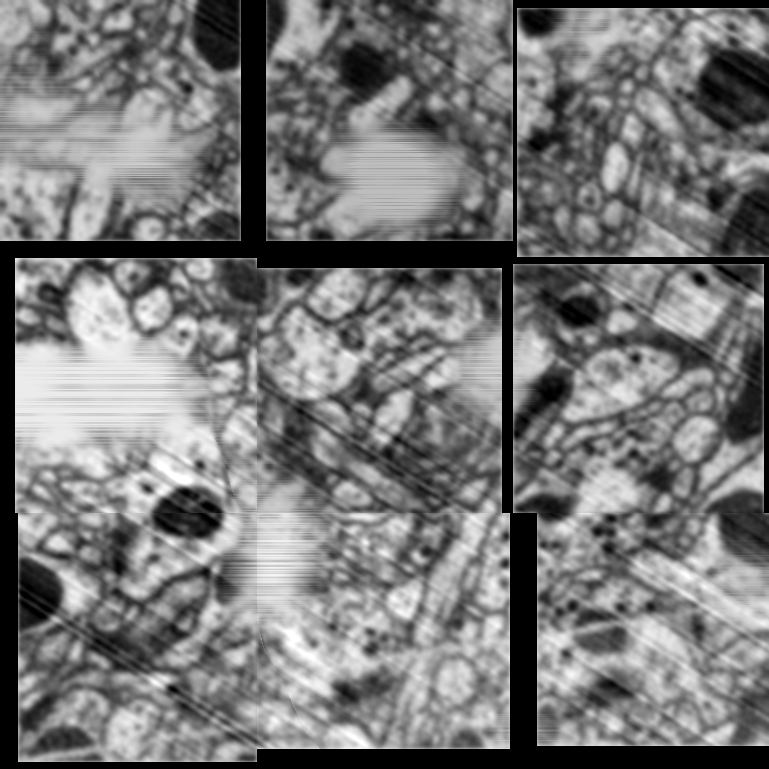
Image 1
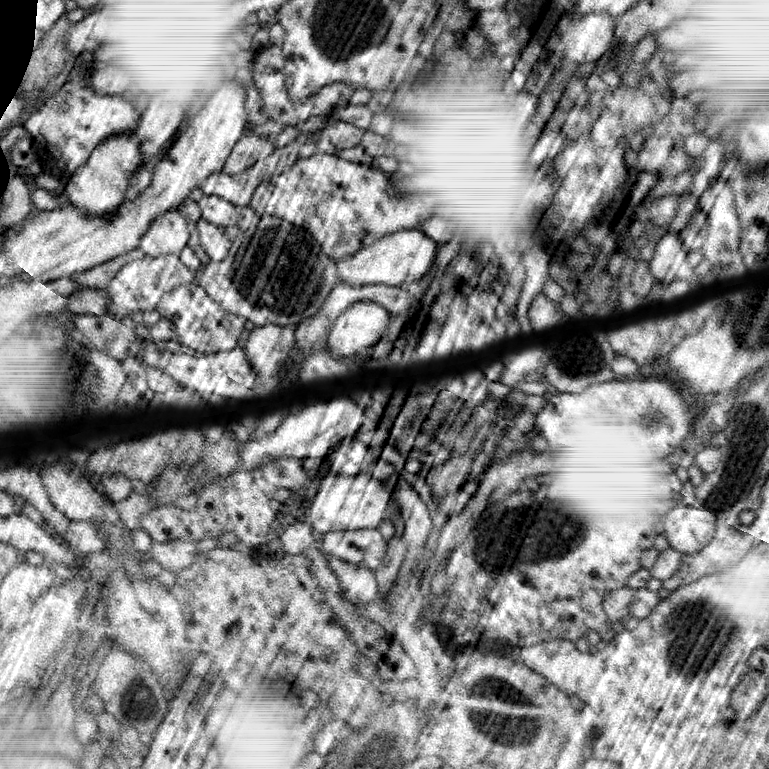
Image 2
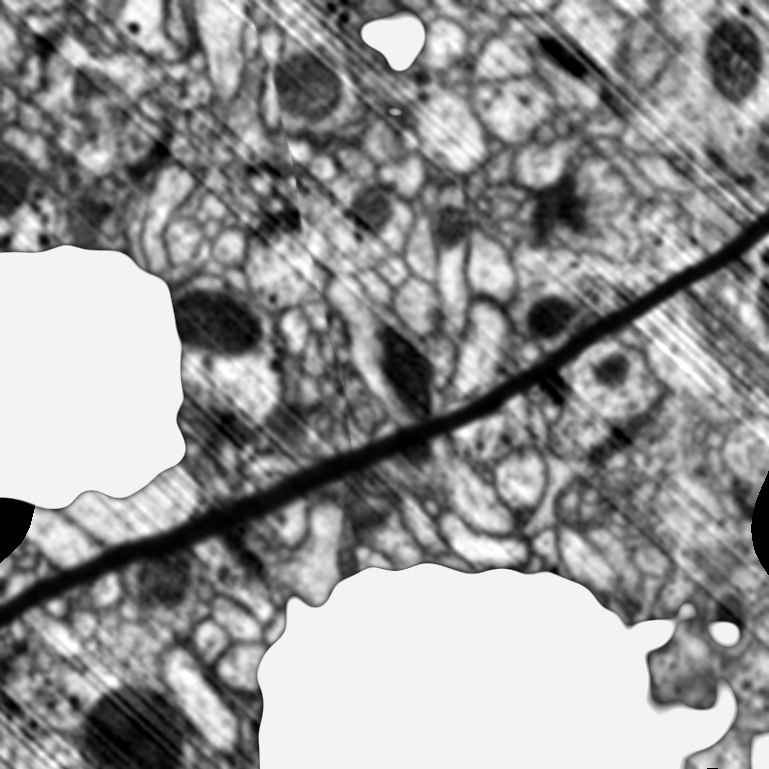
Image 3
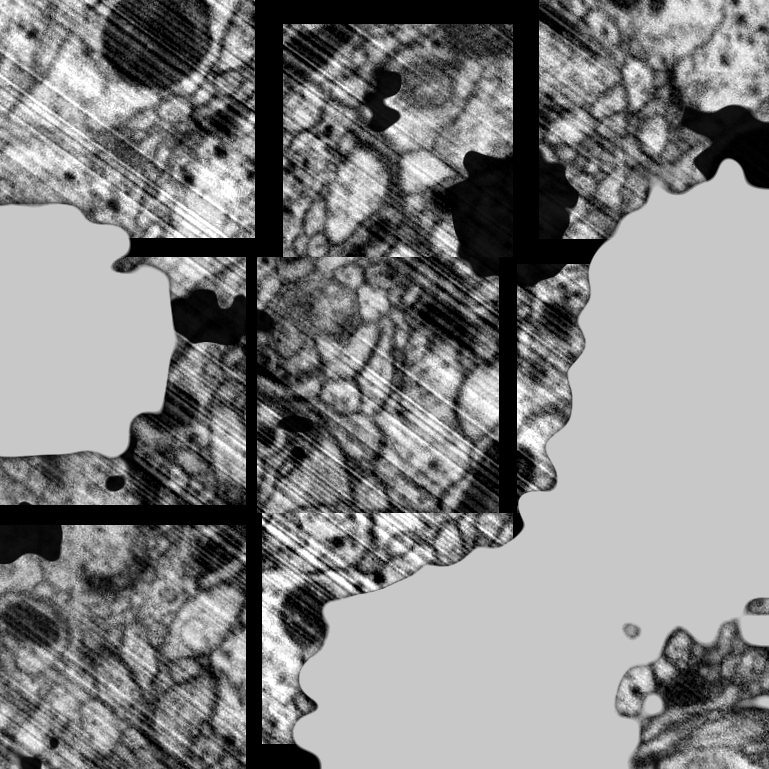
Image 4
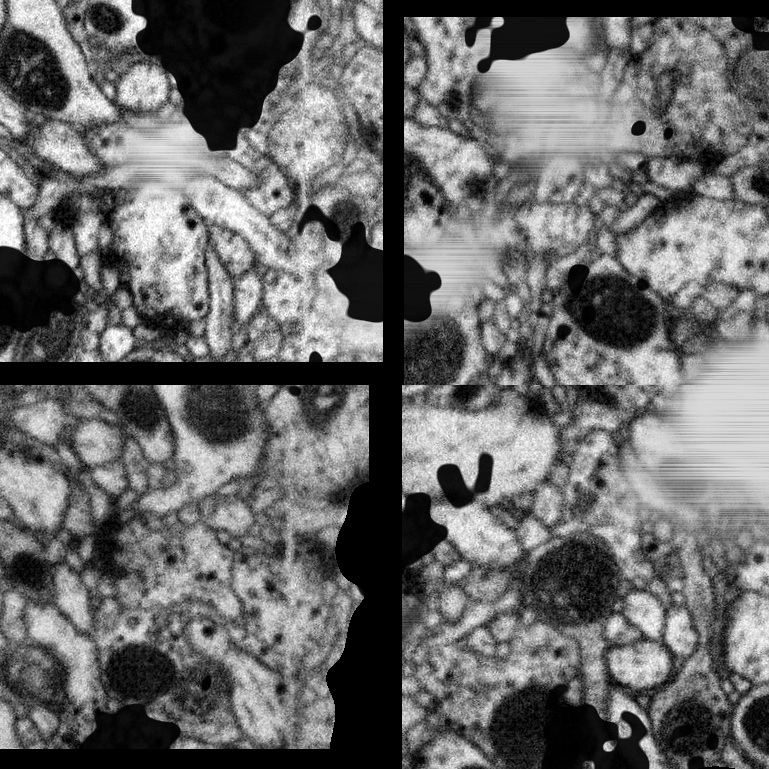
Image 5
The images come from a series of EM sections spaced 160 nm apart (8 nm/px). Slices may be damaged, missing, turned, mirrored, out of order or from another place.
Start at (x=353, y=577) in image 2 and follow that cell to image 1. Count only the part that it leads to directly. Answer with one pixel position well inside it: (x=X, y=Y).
(x=402, y=601)

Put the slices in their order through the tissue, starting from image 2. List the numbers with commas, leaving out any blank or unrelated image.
2, 1, 4, 5, 3

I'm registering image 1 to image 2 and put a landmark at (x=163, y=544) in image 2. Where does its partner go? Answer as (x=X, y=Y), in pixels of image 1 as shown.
(x=244, y=637)

